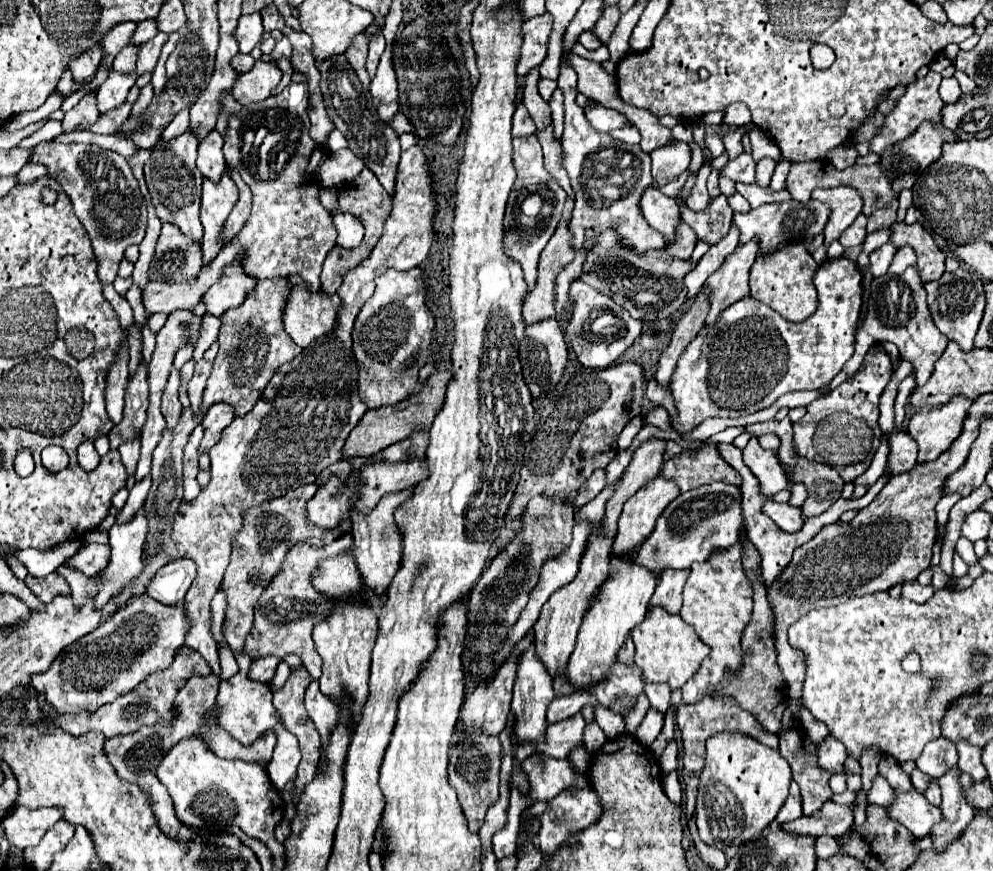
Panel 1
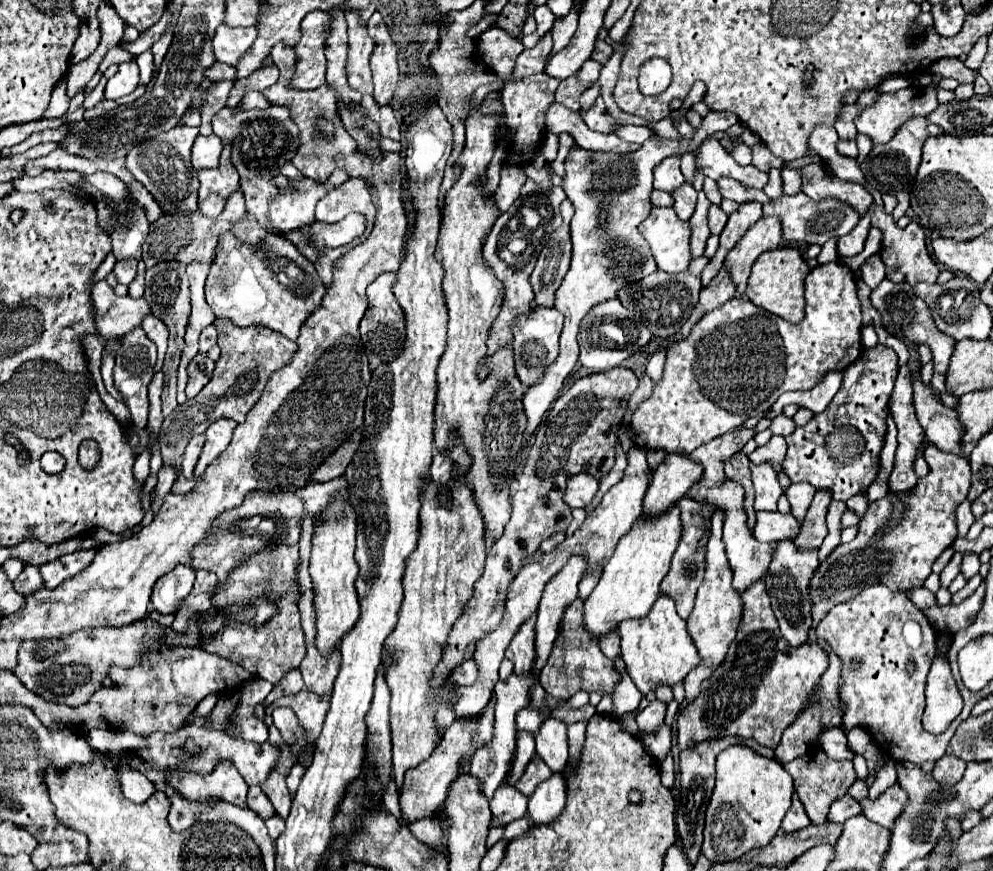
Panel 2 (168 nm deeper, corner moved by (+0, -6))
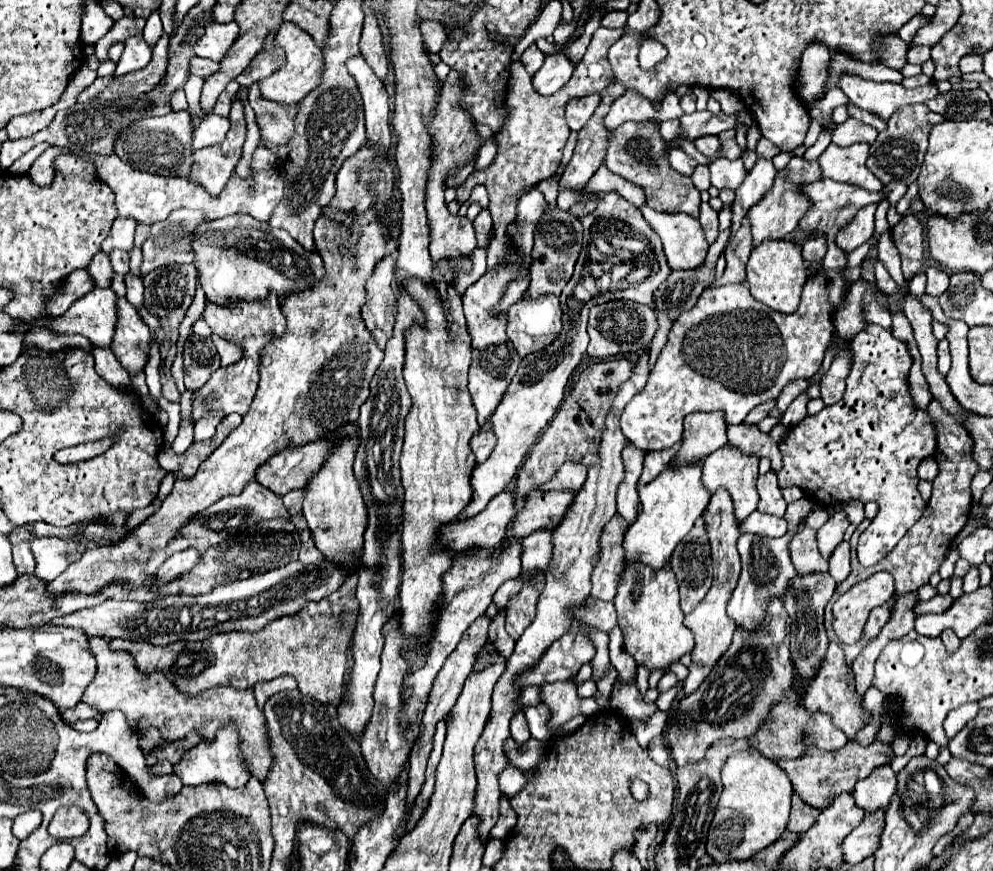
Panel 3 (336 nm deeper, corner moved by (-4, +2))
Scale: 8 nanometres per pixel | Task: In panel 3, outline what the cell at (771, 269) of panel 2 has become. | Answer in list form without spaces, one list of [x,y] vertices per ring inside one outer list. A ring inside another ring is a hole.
[[[782,239],[762,241],[762,245],[758,245],[750,255],[750,261],[746,265],[746,281],[754,299],[758,299],[774,311],[794,313],[800,303],[802,285],[806,283],[806,263],[802,259],[800,247]]]

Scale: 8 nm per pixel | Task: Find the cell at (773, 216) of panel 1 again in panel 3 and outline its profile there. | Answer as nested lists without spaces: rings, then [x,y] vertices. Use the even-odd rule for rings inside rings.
[[[820,179],[816,183],[804,185],[802,191],[814,201],[814,205],[800,219],[800,229],[824,231],[828,235],[828,247],[836,247],[834,245],[834,235],[838,231],[838,225],[846,227],[846,223],[850,223],[850,219],[856,215],[858,209],[862,209],[862,207],[866,207],[870,203],[880,203],[882,199],[886,199],[884,191],[870,193],[870,191],[866,191],[862,187],[856,187],[856,185],[850,185],[850,183],[838,183],[838,181],[832,181],[832,179]]]

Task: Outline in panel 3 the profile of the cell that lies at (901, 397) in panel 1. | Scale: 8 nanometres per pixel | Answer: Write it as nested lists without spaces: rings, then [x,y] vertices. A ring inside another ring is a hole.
[[[850,501],[850,503],[842,505],[842,511],[846,513],[846,517],[852,525],[862,523],[862,519],[864,519],[864,509],[862,507],[864,507],[864,503],[858,503],[858,501]]]

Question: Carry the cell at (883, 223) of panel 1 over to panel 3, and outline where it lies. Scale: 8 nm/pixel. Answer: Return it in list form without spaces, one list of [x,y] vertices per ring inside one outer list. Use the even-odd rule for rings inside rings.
[[[910,105],[898,109],[890,119],[888,119],[888,129],[878,135],[878,139],[870,147],[870,157],[868,157],[868,167],[870,171],[884,183],[890,181],[904,181],[904,183],[914,183],[918,177],[918,171],[924,163],[924,153],[928,147],[928,133],[936,123],[942,123],[942,115],[930,113],[926,105]]]

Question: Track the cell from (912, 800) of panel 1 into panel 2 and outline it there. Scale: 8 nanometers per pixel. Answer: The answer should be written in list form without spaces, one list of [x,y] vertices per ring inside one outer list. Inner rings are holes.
[[[896,783],[892,787],[888,787],[876,801],[870,801],[870,799],[862,799],[860,805],[864,807],[864,815],[882,825],[882,827],[888,827],[892,829],[896,819],[904,813],[904,809],[908,807],[908,793]]]

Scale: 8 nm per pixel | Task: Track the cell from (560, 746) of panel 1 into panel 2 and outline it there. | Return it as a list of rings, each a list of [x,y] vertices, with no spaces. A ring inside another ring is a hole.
[[[520,731],[516,735],[516,753],[514,753],[514,767],[512,767],[512,777],[510,777],[510,785],[514,785],[518,781],[518,777],[522,775],[524,767],[528,765],[528,761],[536,755],[536,747],[534,747],[534,735],[528,731]]]

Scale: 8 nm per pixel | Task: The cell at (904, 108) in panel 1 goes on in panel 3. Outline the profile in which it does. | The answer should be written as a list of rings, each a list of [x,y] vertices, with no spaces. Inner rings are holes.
[[[842,75],[838,87],[850,97],[850,103],[874,111],[882,119],[890,119],[890,115],[904,105],[924,103],[938,95],[934,81],[924,87],[904,89],[898,83],[876,83],[858,75]]]

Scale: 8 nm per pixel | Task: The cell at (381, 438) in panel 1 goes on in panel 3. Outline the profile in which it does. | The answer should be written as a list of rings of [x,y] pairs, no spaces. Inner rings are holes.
[[[320,439],[306,445],[282,449],[256,471],[256,481],[272,493],[284,497],[288,491],[304,489],[308,479],[320,469],[332,449],[332,441]]]

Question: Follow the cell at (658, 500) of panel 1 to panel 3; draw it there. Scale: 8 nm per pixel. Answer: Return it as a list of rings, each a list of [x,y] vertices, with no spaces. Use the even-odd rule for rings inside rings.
[[[722,411],[690,413],[684,419],[684,443],[674,457],[674,465],[702,461],[706,455],[714,453],[726,443],[726,419]]]

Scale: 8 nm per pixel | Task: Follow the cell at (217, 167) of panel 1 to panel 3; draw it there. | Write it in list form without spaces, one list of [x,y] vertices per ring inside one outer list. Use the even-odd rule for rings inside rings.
[[[216,113],[206,115],[202,119],[202,123],[194,129],[192,149],[202,149],[202,147],[210,147],[214,143],[222,143],[228,129],[230,129],[230,123],[226,117],[220,117]]]

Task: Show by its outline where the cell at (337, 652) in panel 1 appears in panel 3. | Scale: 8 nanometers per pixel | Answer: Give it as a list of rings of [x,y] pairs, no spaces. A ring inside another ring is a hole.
[[[356,423],[340,425],[332,433],[332,441],[336,441],[336,445],[332,447],[330,455],[326,457],[314,479],[310,479],[306,485],[302,513],[308,521],[308,529],[312,531],[316,547],[322,551],[322,555],[350,567],[352,555],[362,549],[362,535],[368,521],[360,483],[352,471],[358,447],[358,425]]]

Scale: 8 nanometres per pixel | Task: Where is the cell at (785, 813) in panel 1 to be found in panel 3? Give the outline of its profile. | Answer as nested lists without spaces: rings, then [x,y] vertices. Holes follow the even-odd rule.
[[[792,795],[792,811],[790,811],[790,821],[788,821],[788,831],[792,831],[792,833],[808,831],[814,825],[816,817],[818,817],[818,809],[802,803],[798,799],[798,795]]]

